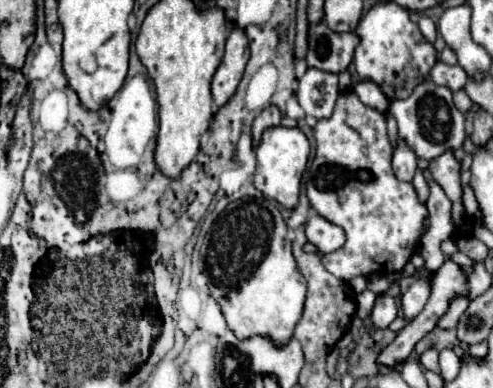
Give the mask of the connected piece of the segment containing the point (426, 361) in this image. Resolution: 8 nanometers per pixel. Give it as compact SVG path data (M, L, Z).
M427 348L427 350L419 356L419 364L421 364L423 368L427 368L427 370L439 372L439 362L437 362L437 358L439 358L439 352L437 352L435 348Z

